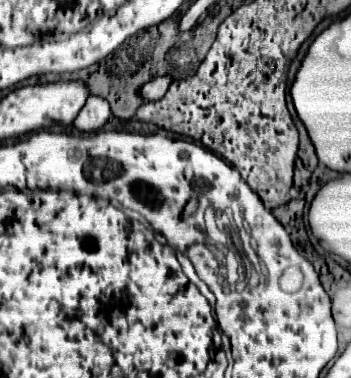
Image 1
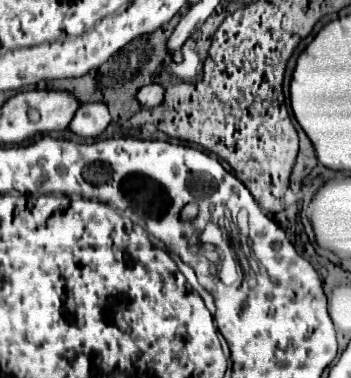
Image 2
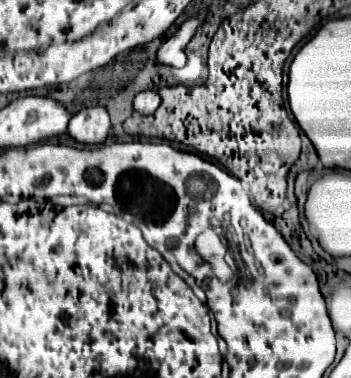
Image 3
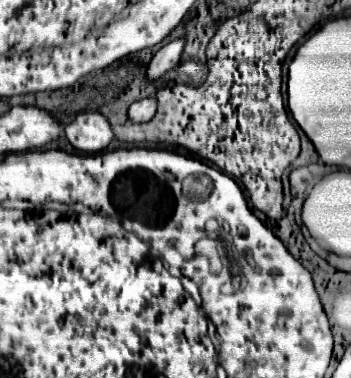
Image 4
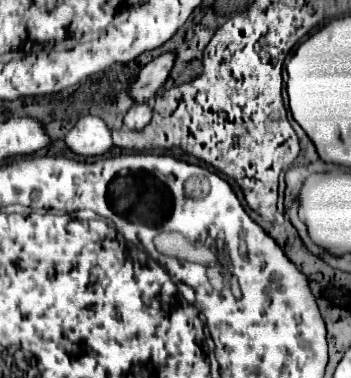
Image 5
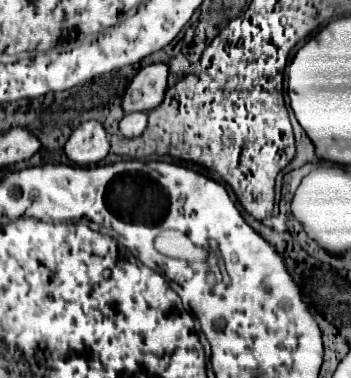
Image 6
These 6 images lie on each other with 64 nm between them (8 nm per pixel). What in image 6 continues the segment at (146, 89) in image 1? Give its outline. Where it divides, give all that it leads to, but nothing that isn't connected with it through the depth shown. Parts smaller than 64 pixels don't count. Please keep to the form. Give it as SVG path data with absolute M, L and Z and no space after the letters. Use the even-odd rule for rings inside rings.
M144 112L126 114L120 122L120 134L128 136L128 138L140 136L146 130L146 124L148 124L148 114L144 114Z

